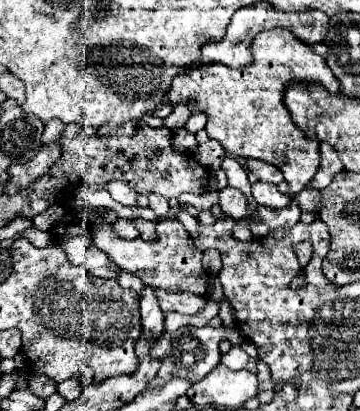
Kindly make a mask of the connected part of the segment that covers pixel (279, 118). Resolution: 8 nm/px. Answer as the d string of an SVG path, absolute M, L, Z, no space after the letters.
M270 29L258 33L252 41L252 63L244 69L204 63L176 75L168 89L168 103L172 107L184 103L190 111L206 113L208 123L204 129L210 139L216 139L224 151L236 159L260 159L276 165L290 187L288 195L296 197L316 175L320 153L318 141L306 139L306 135L298 131L282 101L290 81L318 81L326 85L330 93L340 91L338 79L334 79L326 61L316 55L310 45L286 29Z

